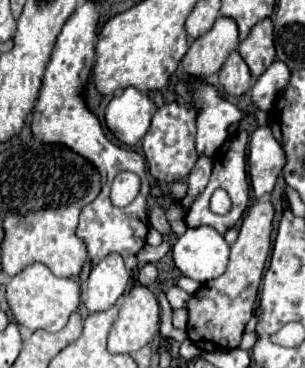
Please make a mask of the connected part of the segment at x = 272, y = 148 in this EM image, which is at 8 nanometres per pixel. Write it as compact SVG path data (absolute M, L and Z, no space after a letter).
M257 126L249 138L249 178L251 178L251 186L253 186L253 194L257 198L265 196L265 194L271 194L275 184L277 184L277 178L281 176L283 168L287 164L287 156L285 156L285 150L283 146L275 140L273 132L269 126Z

